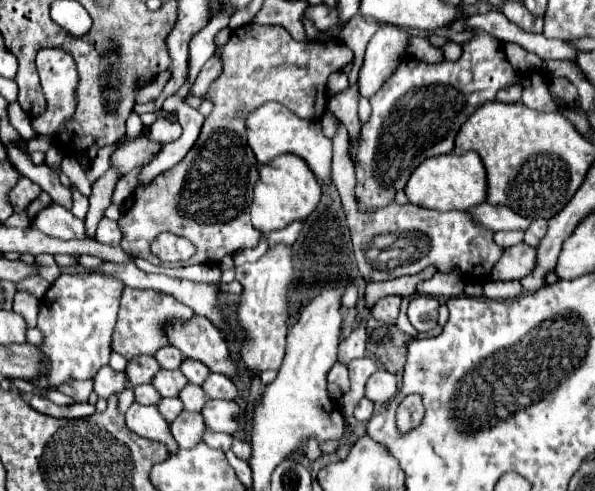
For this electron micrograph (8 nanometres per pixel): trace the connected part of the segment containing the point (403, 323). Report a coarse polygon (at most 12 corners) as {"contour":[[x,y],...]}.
{"contour":[[402,298],[396,324],[400,330],[410,336],[418,332],[407,317],[410,298]]}

